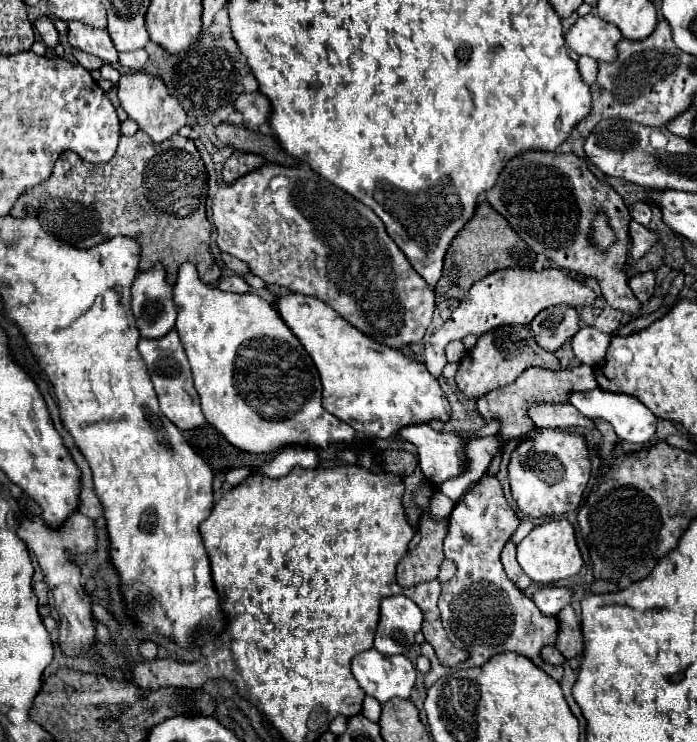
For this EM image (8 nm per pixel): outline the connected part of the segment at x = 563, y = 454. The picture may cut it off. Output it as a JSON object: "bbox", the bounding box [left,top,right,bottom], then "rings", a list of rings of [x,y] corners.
{"bbox":[508,428,590,518],"rings":[[[554,428],[534,432],[530,440],[520,444],[508,464],[512,498],[518,508],[532,518],[558,518],[578,510],[584,488],[590,478],[590,460],[586,444],[576,434],[564,434]]]}

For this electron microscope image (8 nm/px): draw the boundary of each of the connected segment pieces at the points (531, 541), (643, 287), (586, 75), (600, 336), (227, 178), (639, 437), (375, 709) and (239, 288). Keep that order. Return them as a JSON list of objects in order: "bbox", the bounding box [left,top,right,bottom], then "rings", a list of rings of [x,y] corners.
[{"bbox":[518,520,582,584],"rings":[[[550,520],[544,524],[538,524],[520,544],[518,544],[518,564],[526,572],[528,578],[532,578],[536,584],[554,584],[558,580],[576,576],[582,568],[582,554],[576,544],[574,528],[568,520]]]},{"bbox":[628,272,654,302],"rings":[[[642,272],[642,274],[638,274],[636,278],[632,278],[628,284],[630,284],[634,296],[636,296],[640,302],[646,302],[646,300],[650,300],[652,294],[654,294],[654,272]]]},{"bbox":[578,58,598,86],"rings":[[[580,58],[578,60],[578,70],[580,70],[582,80],[588,86],[592,86],[594,80],[596,80],[596,74],[598,74],[598,62],[594,58]]]},{"bbox":[572,326,610,366],"rings":[[[582,326],[572,338],[574,356],[586,366],[598,364],[604,358],[608,344],[610,344],[610,336],[590,326]]]},{"bbox":[222,152,264,184],"rings":[[[234,152],[222,166],[222,180],[226,184],[238,180],[240,176],[244,176],[246,172],[250,172],[254,166],[262,166],[264,158],[260,158],[258,154],[246,154],[246,152]]]},{"bbox":[570,388,656,444],"rings":[[[594,388],[590,392],[576,392],[576,396],[570,398],[572,406],[576,406],[586,418],[602,418],[606,420],[616,436],[624,442],[632,442],[632,444],[646,444],[654,438],[654,432],[656,432],[656,416],[636,398],[632,396],[626,396],[626,394],[612,394],[612,392],[606,392],[602,388]]]},{"bbox":[362,696,382,722],"rings":[[[366,696],[366,700],[364,700],[364,708],[362,708],[362,714],[364,714],[368,720],[378,722],[378,720],[380,720],[380,712],[382,712],[382,706],[380,706],[374,698]]]},{"bbox":[218,274,250,294],"rings":[[[236,274],[222,278],[218,282],[218,288],[224,290],[224,292],[240,292],[240,294],[244,294],[244,292],[250,290],[250,286],[244,282],[244,278],[242,276],[236,276]]]}]

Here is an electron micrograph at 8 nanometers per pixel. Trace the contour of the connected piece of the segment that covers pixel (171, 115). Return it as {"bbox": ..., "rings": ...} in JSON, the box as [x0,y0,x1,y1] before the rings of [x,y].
{"bbox":[118,72,186,142],"rings":[[[144,72],[124,74],[118,84],[118,98],[128,118],[134,120],[138,128],[144,130],[154,142],[164,142],[186,124],[186,112],[182,110],[178,100],[174,100],[174,96],[168,94],[168,88],[160,78],[152,78],[150,74],[144,74]]]}

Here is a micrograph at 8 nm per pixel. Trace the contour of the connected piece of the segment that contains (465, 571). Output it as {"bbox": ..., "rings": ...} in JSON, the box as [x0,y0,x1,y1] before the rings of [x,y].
{"bbox":[438,474,562,680],"rings":[[[484,474],[462,496],[448,518],[448,534],[444,538],[444,556],[454,560],[458,570],[452,580],[442,584],[438,608],[448,638],[472,654],[462,668],[482,666],[494,654],[516,652],[530,658],[538,668],[554,680],[562,678],[562,666],[544,662],[542,648],[558,640],[558,618],[542,614],[534,600],[524,596],[504,574],[500,552],[520,526],[520,516],[506,502],[502,484],[496,476]]]}

